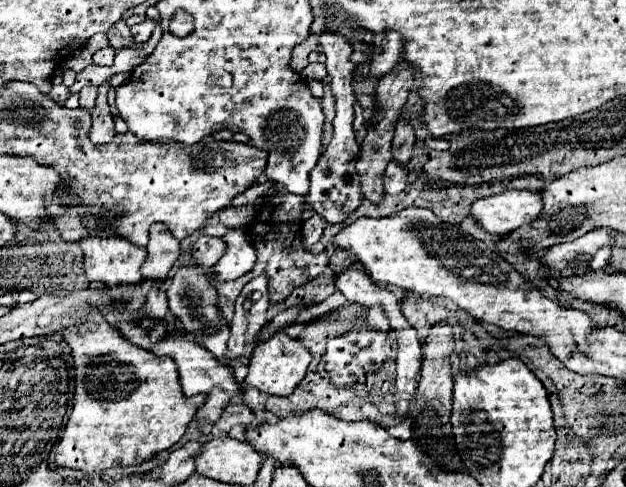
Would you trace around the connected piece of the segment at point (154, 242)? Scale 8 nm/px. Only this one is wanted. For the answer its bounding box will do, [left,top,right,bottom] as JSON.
[141,224,179,282]

